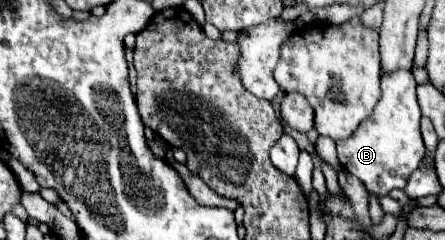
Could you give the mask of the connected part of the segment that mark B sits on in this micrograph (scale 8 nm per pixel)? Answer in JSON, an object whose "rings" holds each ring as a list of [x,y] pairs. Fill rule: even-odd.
{"rings":[[[409,69],[383,73],[381,89],[383,97],[377,103],[377,109],[349,139],[337,141],[339,163],[363,181],[369,193],[387,195],[391,189],[405,189],[409,175],[419,167],[421,157],[425,157],[425,145],[419,133],[421,109],[415,97],[415,79]]]}

